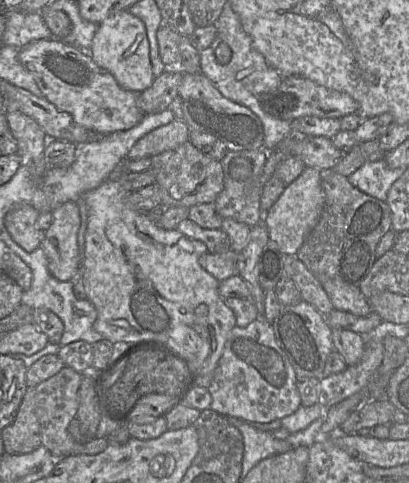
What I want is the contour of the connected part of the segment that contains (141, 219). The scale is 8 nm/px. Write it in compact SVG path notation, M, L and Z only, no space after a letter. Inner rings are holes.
M115 176L107 179L97 188L86 192L83 198L88 207L88 226L85 233L84 259L80 266L79 275L84 281L88 300L92 302L97 310L97 319L94 323L94 329L99 332L104 339L112 343L130 343L128 348L145 344L162 347L167 353L177 355L187 363L190 369L188 376L192 382L193 388L195 386L208 388L212 381L214 370L223 353L228 334L231 329L236 326L235 314L227 307L225 300L218 293L220 281L199 264L199 257L208 252L208 249L203 242L189 238L177 229L163 229L151 221L146 215L147 213L141 213L129 208L127 206L127 197L132 192L128 192L121 185L119 177L120 176Z

